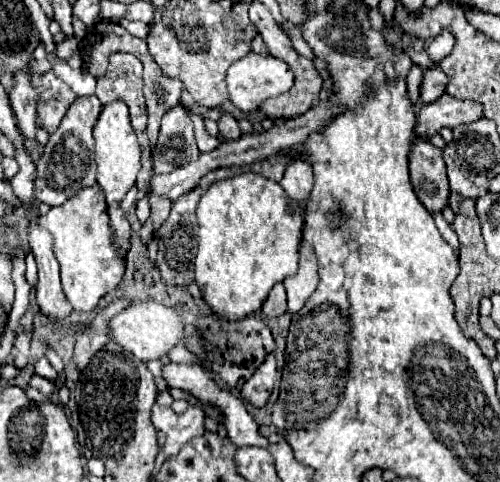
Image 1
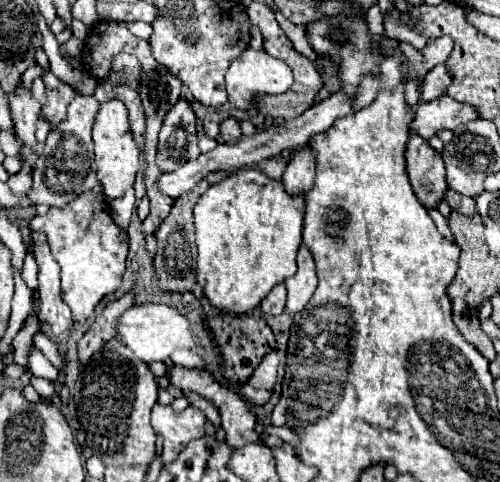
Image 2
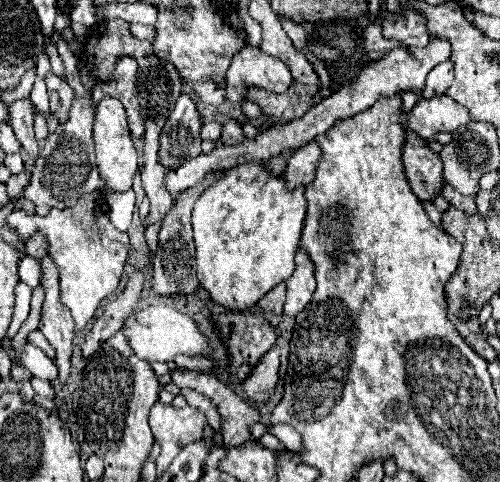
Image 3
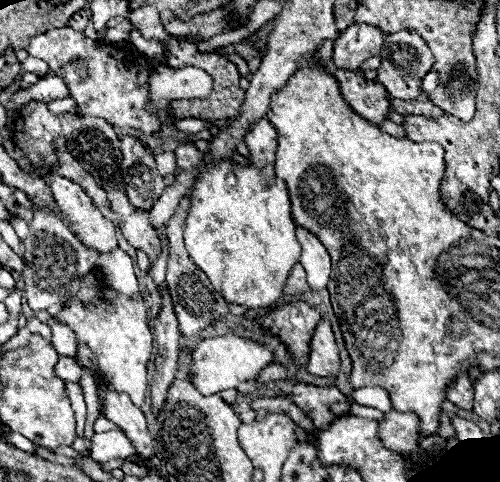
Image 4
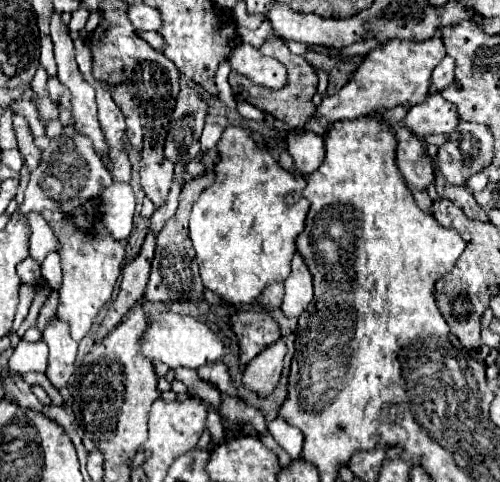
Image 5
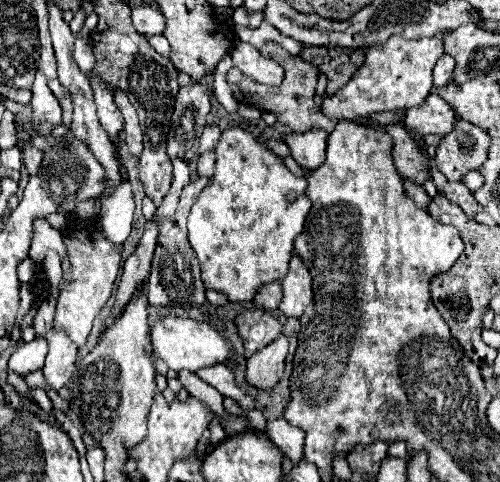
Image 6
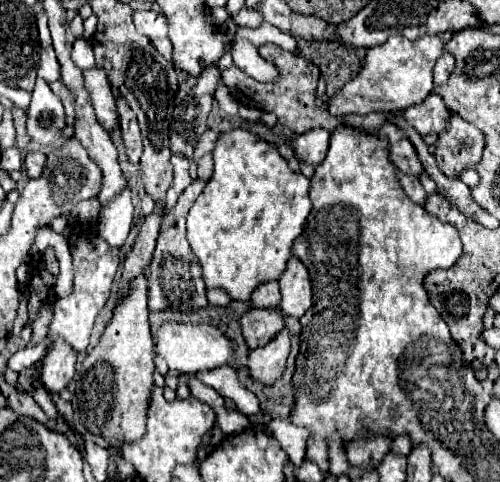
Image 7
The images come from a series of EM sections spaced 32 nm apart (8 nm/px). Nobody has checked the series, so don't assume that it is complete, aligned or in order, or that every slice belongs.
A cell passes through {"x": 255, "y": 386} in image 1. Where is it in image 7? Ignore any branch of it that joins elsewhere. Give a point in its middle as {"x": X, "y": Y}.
{"x": 266, "y": 366}

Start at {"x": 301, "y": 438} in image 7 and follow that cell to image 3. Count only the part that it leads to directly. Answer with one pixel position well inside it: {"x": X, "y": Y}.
{"x": 291, "y": 439}

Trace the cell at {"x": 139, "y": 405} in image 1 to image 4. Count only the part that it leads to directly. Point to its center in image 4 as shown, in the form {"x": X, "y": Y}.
{"x": 200, "y": 445}

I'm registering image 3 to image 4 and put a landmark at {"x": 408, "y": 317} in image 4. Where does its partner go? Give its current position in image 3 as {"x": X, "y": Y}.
{"x": 355, "y": 381}

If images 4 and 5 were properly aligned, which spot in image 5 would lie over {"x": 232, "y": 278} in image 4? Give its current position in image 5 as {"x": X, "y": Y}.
{"x": 217, "y": 266}

